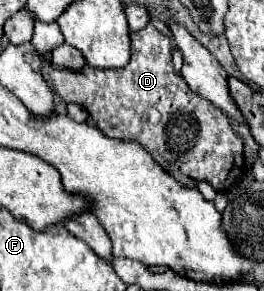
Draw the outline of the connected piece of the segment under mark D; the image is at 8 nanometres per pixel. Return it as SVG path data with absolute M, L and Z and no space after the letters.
M153 24L131 34L131 60L117 70L99 70L83 64L81 70L55 68L41 62L41 74L53 92L89 112L95 126L109 138L135 140L169 174L183 174L195 182L205 180L217 192L227 190L243 170L243 144L231 130L227 114L195 94L173 72L173 44Z

